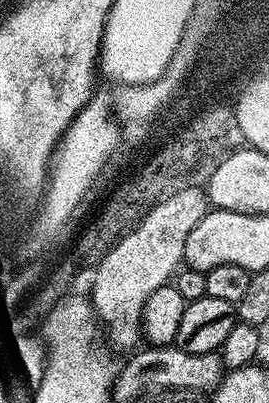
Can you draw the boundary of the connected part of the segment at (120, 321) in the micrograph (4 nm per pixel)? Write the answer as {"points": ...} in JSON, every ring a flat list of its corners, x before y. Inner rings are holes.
{"points":[[201,187,180,190,169,195,163,204,150,208,141,217,143,220,139,219,135,223,134,229,128,234,130,244,120,241,122,248,116,246,118,252,112,250,108,254,98,277,99,307,96,311,97,319,104,325,105,339,107,336,118,348,134,350,139,347,138,339,144,336,142,311,152,293,171,283,170,275,177,270,178,263,183,263,188,234,196,230,200,218,204,218,207,211,208,204]]}

